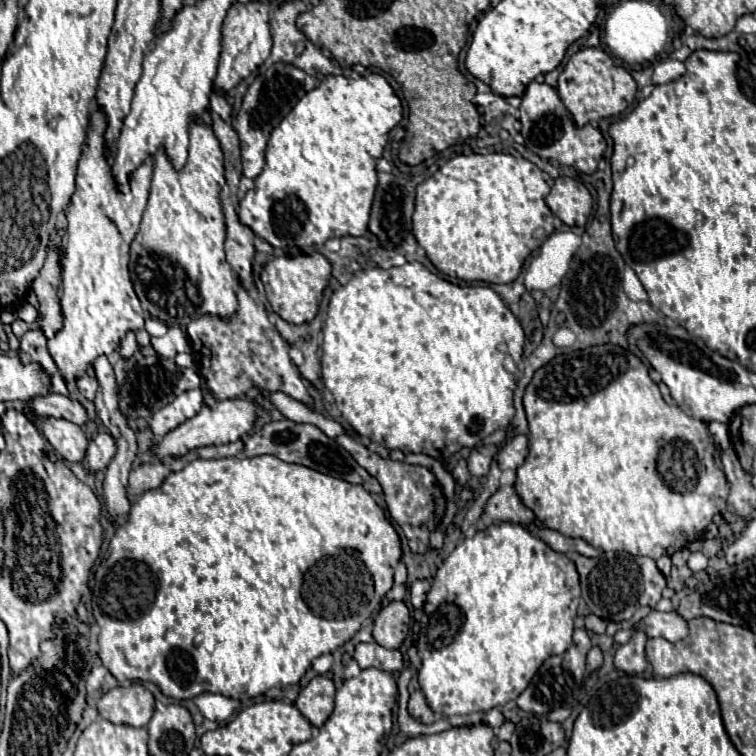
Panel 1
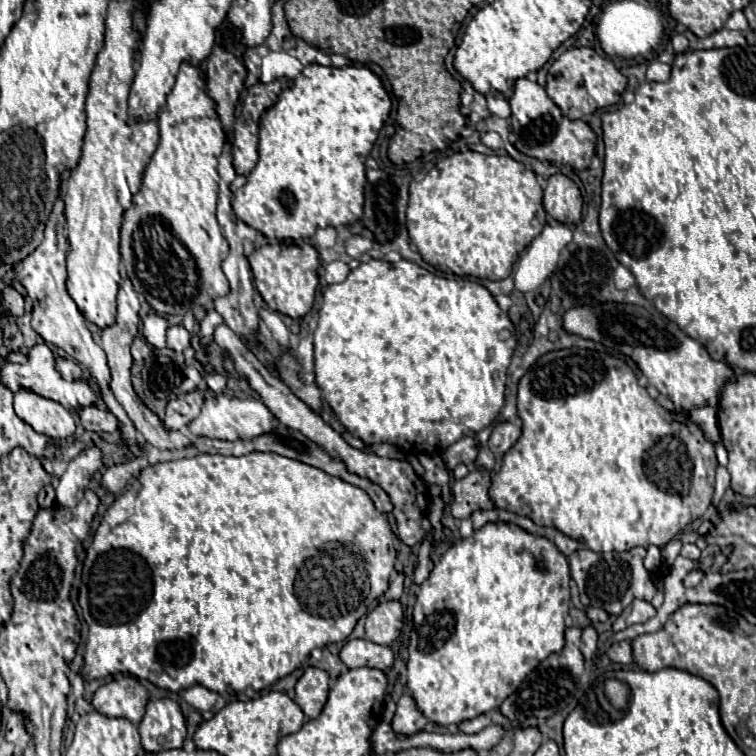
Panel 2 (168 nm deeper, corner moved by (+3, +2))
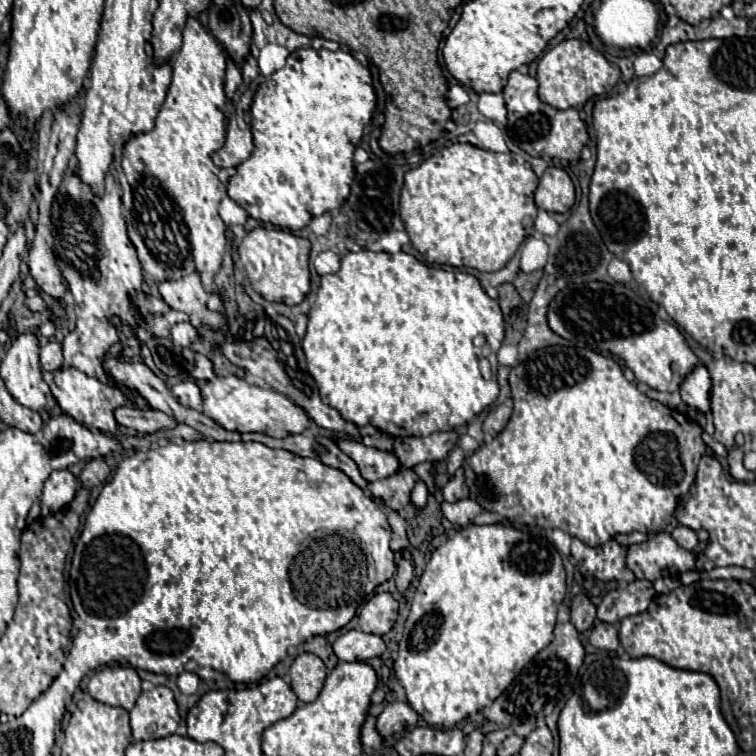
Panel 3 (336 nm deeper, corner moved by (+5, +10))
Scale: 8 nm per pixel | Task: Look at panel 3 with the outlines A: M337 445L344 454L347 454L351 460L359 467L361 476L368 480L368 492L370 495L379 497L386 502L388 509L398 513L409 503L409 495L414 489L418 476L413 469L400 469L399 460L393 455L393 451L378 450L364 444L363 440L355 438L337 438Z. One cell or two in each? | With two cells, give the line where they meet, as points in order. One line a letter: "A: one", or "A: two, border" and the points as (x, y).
A: two, border (400, 469), (397, 469), (390, 475), (373, 479), (368, 483)

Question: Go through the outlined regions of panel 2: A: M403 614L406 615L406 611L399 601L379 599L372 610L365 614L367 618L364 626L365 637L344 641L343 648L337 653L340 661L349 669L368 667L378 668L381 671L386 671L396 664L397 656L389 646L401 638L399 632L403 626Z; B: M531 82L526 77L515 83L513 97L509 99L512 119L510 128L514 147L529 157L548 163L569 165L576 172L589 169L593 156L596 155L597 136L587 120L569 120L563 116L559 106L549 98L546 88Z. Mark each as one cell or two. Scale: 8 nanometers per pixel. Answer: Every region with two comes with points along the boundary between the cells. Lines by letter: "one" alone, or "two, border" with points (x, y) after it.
A: two, border (365, 638), (377, 643), (388, 646)
B: one

